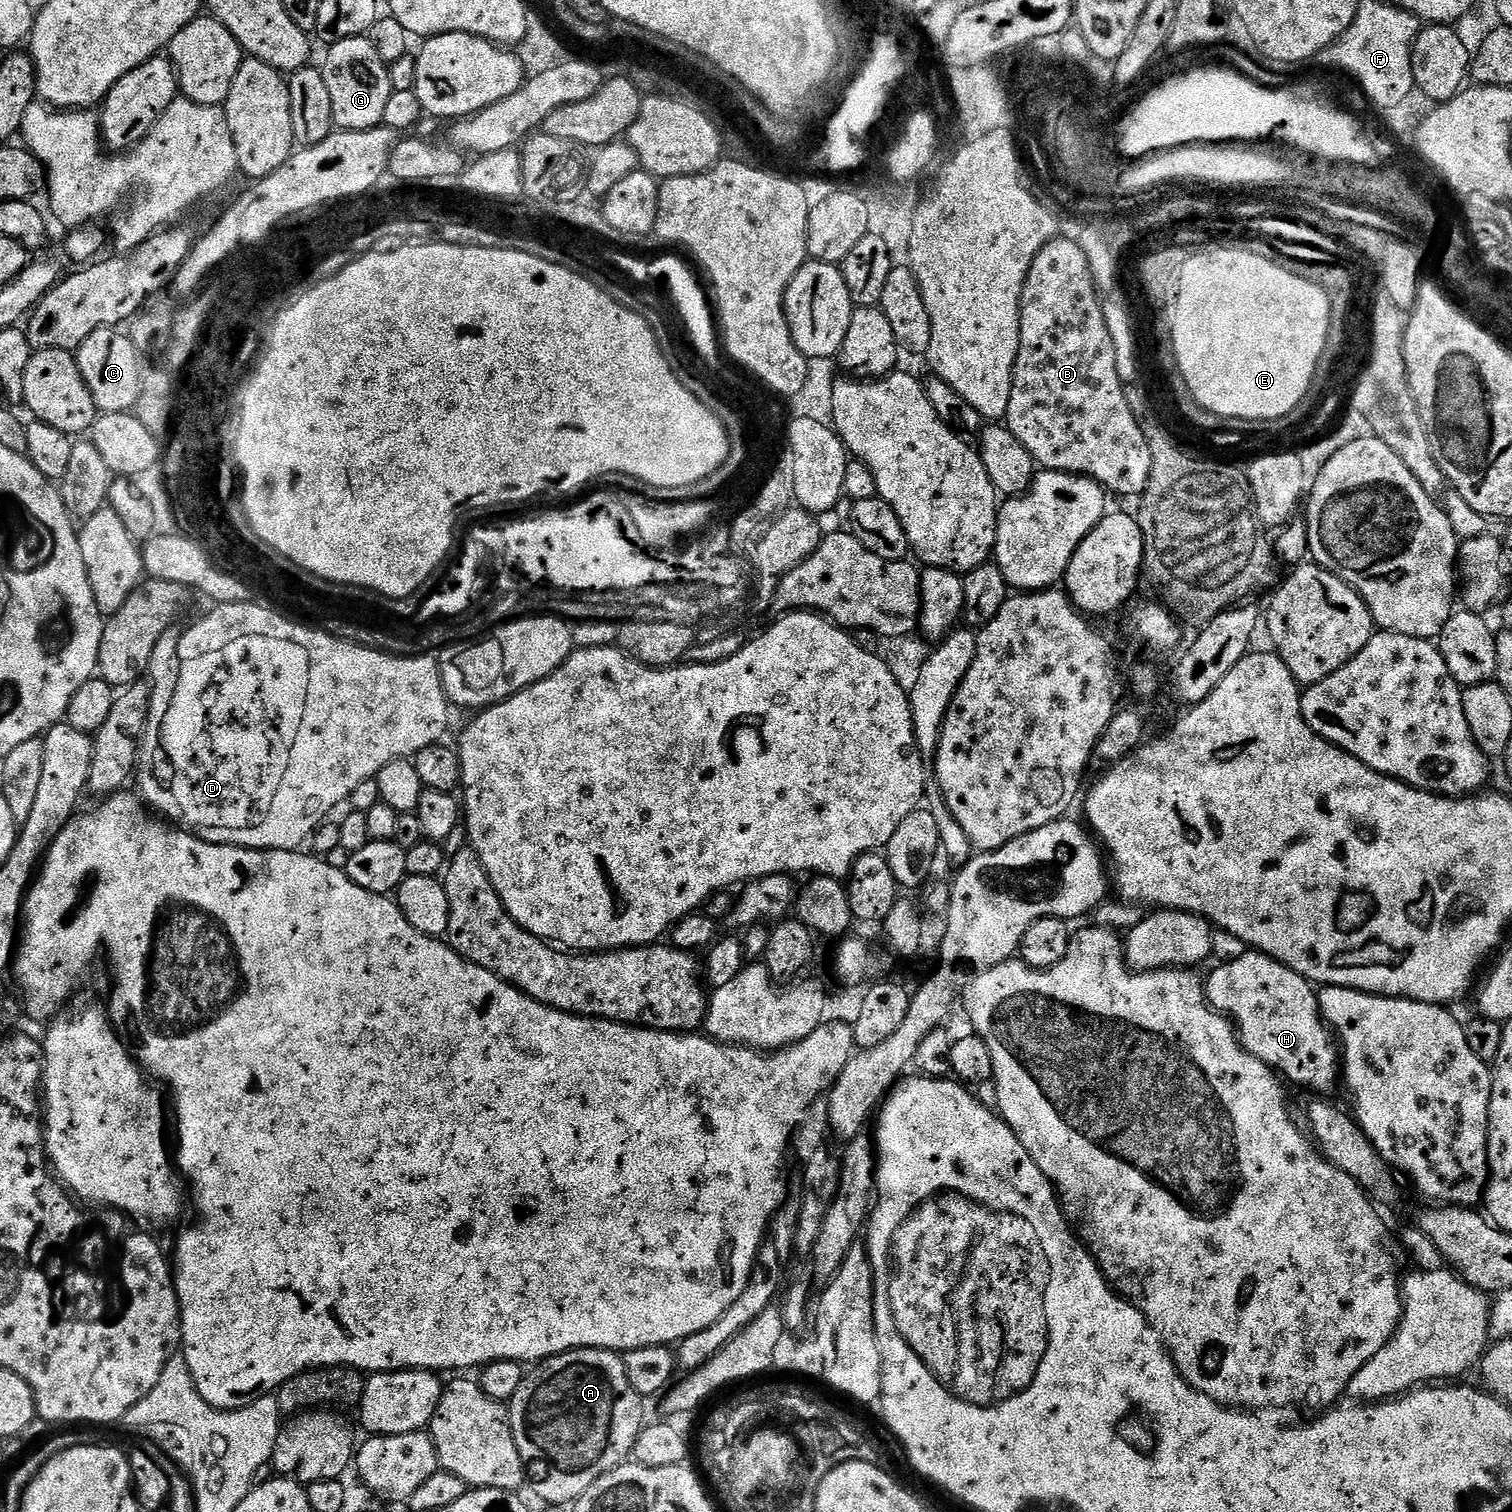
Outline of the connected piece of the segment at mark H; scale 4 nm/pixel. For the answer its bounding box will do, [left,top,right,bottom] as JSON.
[1206,950,1342,1094]

